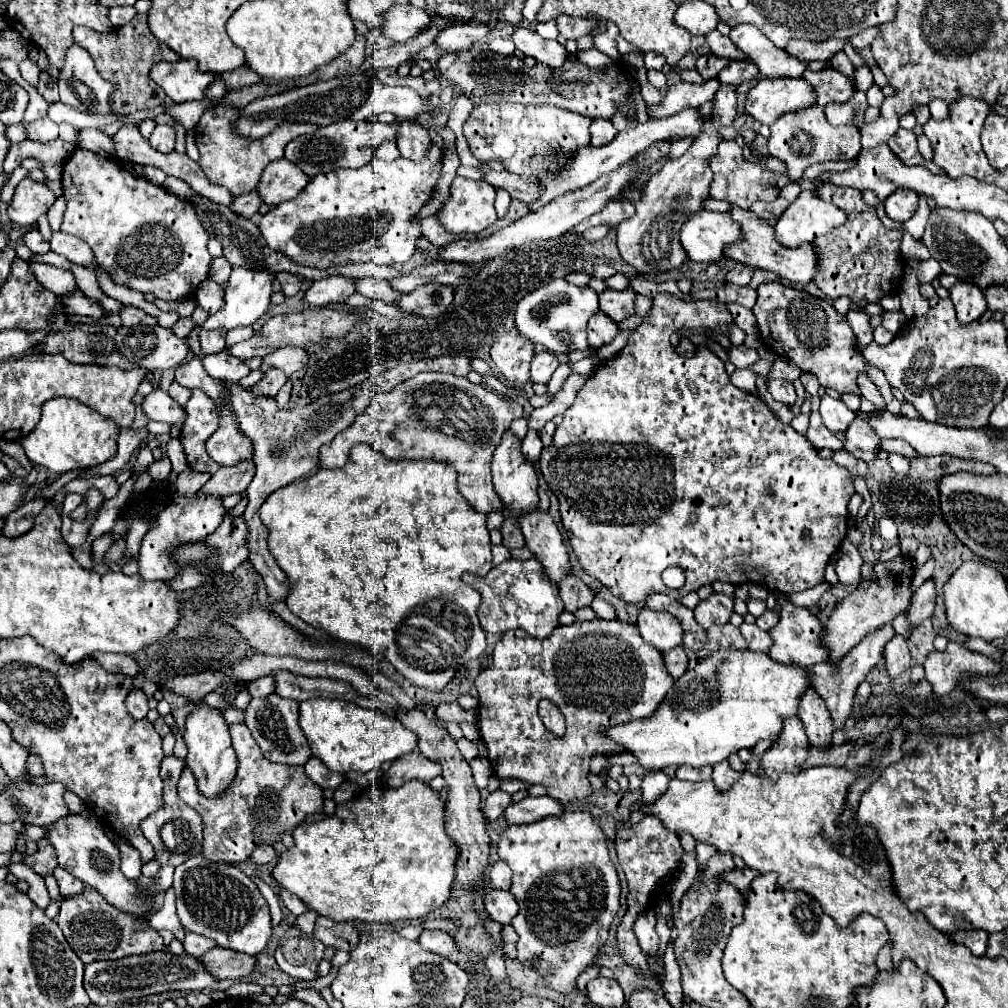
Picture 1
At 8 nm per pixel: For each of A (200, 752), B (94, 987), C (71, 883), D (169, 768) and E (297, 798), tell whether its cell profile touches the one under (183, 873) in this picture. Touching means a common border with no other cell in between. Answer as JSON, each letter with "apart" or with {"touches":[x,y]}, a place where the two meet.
{"A":"apart","B":"apart","C":"apart","D":{"touches":[187,858]},"E":{"touches":[217,861]}}

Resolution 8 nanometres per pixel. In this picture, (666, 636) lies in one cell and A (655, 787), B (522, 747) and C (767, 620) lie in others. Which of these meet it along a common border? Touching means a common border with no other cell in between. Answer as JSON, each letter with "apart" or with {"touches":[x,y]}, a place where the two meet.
{"A":"apart","B":{"touches":[646,641]},"C":"apart"}

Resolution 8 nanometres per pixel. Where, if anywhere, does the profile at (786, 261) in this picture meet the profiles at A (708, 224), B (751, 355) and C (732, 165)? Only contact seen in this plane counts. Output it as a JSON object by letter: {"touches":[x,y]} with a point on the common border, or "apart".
{"A":{"touches":[740,232]},"B":"apart","C":{"touches":[739,206]}}

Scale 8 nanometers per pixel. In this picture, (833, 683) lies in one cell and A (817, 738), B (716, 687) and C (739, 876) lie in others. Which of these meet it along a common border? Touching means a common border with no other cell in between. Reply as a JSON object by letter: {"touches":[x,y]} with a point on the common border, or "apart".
{"A":{"touches":[825,705]},"B":{"touches":[806,674]},"C":"apart"}

